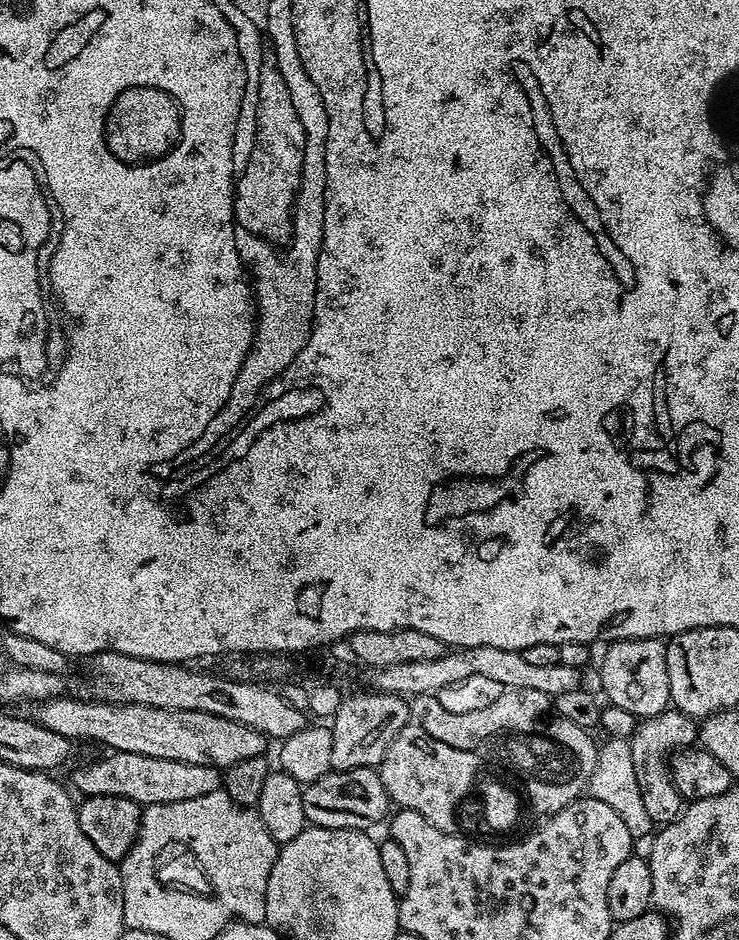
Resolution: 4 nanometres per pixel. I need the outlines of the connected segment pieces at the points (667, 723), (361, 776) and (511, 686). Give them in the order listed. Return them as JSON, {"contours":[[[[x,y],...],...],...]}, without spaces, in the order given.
{"contours":[[[[671,706],[662,714],[643,717],[637,723],[634,734],[630,737],[630,751],[639,793],[642,794],[643,808],[652,819],[653,825],[663,826],[679,818],[682,797],[672,781],[670,757],[672,753],[681,752],[683,748],[693,747],[697,740],[697,721]]],[[[355,768],[341,772],[330,771],[313,784],[307,785],[304,788],[302,806],[309,825],[318,828],[372,830],[380,819],[383,821],[389,815],[390,801],[386,786],[376,768]]],[[[478,646],[477,648],[453,647],[442,658],[430,658],[430,662],[398,662],[398,666],[367,669],[367,687],[374,692],[385,692],[405,698],[431,696],[440,694],[443,688],[451,684],[460,684],[463,680],[472,680],[481,676],[492,684],[501,684],[504,690],[538,690],[550,698],[558,694],[566,694],[566,690],[581,687],[581,669],[562,666],[534,666],[526,662],[522,652],[514,650],[498,650],[498,646]]]]}

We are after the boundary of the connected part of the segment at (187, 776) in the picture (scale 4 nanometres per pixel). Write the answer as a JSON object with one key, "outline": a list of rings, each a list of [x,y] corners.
{"outline":[[[113,751],[104,754],[93,764],[84,764],[72,776],[71,787],[86,796],[121,796],[130,798],[135,804],[182,802],[184,799],[199,798],[204,794],[221,791],[222,772],[210,764],[194,762],[170,762],[170,758],[150,758],[146,754],[130,754]]]}

